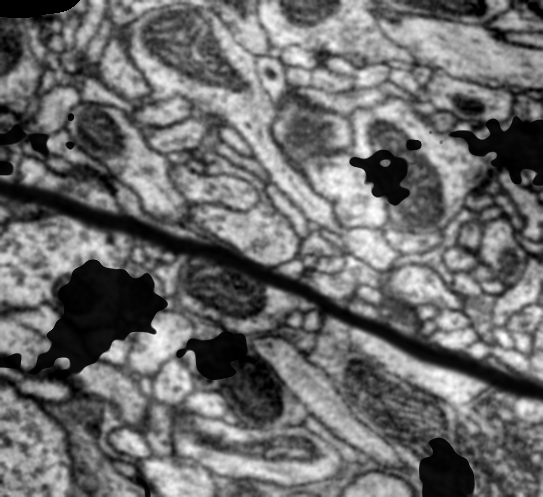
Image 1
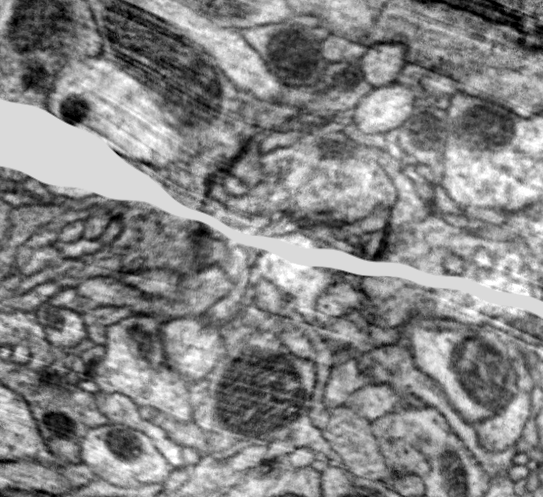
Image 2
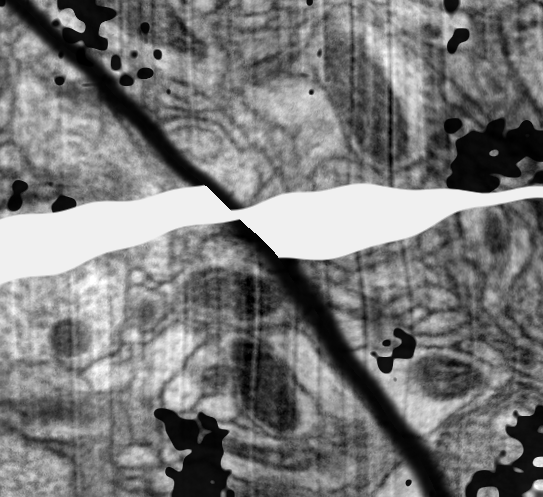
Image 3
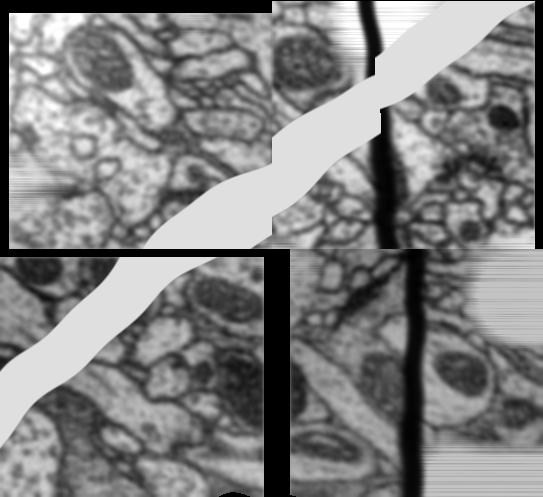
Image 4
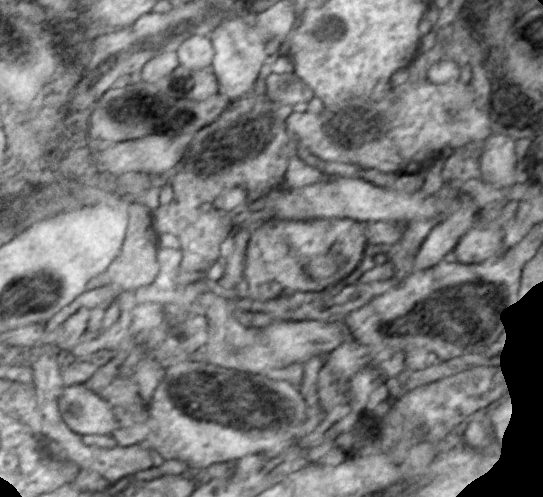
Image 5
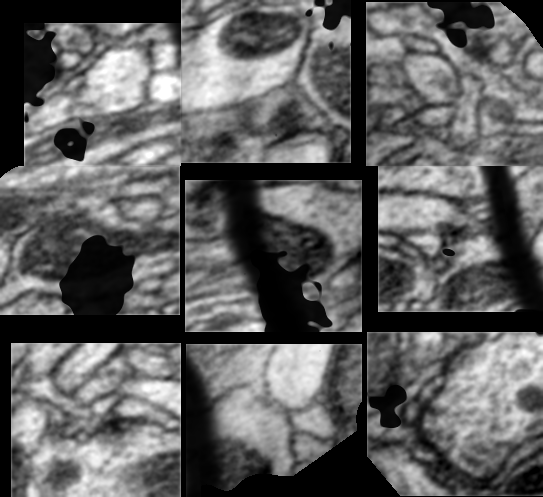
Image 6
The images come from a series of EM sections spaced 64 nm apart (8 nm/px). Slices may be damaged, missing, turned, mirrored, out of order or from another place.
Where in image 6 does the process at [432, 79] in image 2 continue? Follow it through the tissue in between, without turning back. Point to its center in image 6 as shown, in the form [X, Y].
[53, 112]

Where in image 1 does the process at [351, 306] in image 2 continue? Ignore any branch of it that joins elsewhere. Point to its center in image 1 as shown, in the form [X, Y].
[238, 195]

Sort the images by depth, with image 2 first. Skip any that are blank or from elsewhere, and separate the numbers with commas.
2, 4, 1, 3, 5, 6

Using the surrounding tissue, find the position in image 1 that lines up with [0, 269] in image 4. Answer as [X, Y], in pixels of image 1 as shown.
[41, 300]

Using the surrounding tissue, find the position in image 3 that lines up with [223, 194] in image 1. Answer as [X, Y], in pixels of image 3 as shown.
[187, 147]

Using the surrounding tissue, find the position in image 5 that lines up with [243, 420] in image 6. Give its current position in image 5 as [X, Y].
[12, 90]

